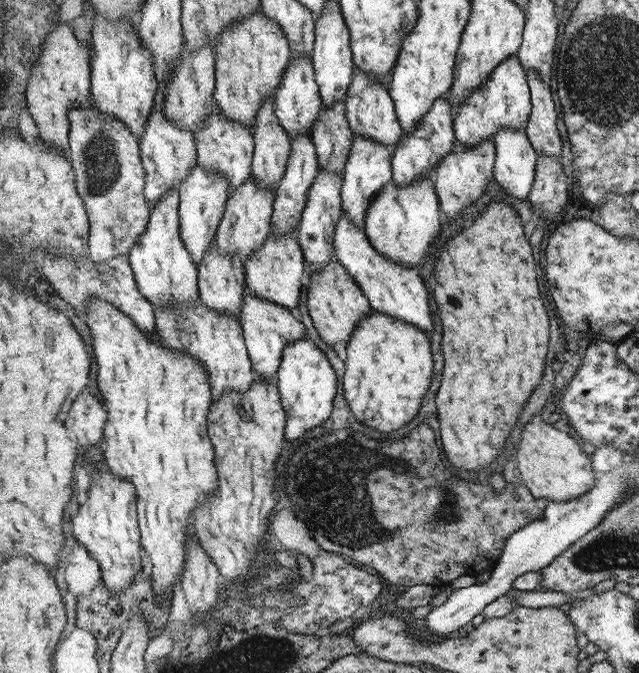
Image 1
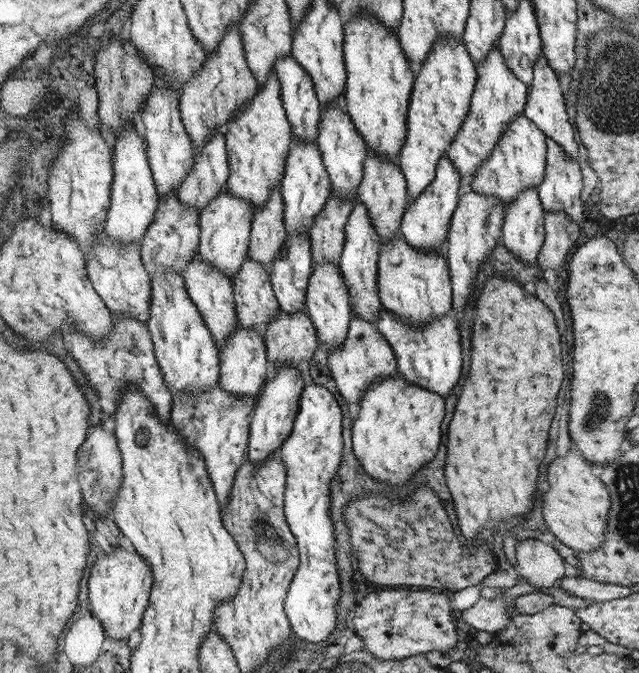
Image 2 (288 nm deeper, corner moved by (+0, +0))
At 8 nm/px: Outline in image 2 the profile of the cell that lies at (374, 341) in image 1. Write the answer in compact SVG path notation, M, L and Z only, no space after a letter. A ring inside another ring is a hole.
M399 372L395 376L383 376L373 386L369 386L367 392L359 400L359 414L351 426L353 454L355 454L355 460L359 460L359 464L363 466L365 474L377 482L385 482L395 488L409 484L415 472L421 470L437 454L439 440L441 440L439 426L445 416L443 406L445 402L439 396L427 392L427 388L409 384L407 380L403 380Z

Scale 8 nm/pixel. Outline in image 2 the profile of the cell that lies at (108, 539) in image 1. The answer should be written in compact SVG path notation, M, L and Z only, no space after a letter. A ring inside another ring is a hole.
M119 546L113 548L109 556L103 552L97 556L89 572L87 600L89 600L89 610L103 628L105 636L113 640L127 640L131 632L139 628L139 624L143 624L147 600L151 600L151 586L153 586L151 564L147 564L147 560L143 560L143 556L139 556L137 552L131 554Z

